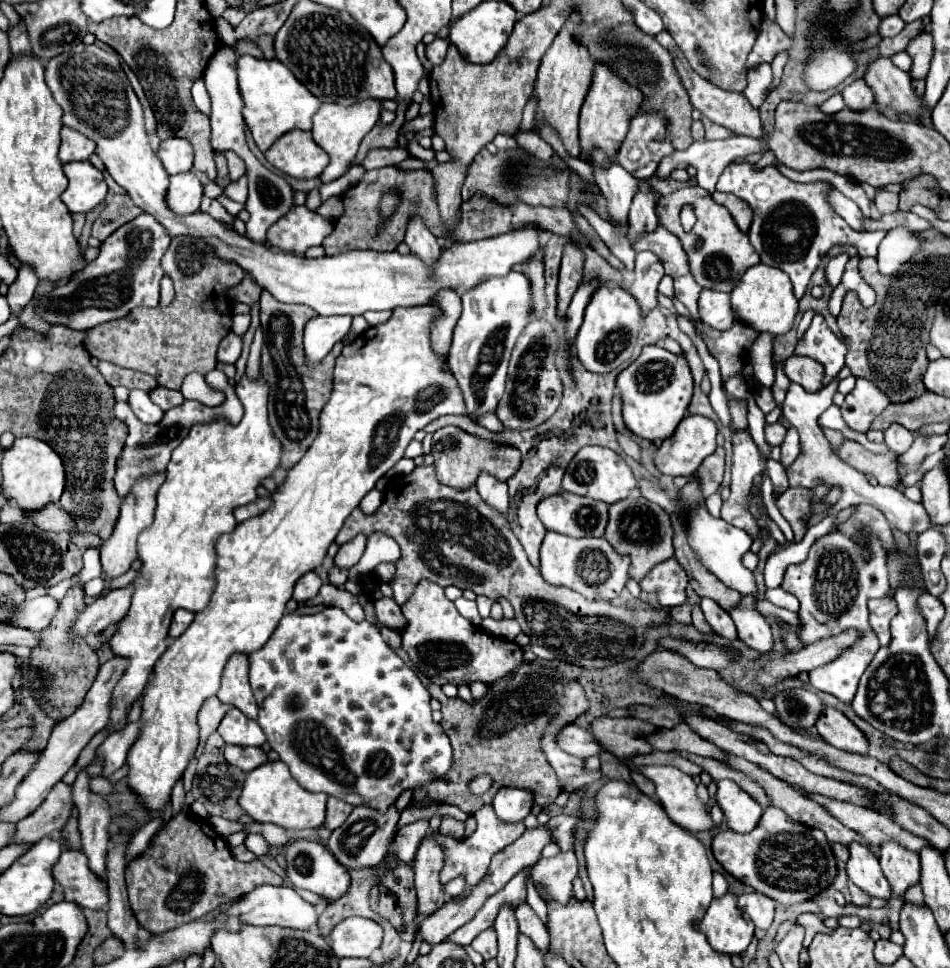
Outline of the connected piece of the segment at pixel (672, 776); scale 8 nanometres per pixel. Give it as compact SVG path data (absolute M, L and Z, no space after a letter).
M630 766L630 768L642 772L646 778L650 778L656 784L656 796L662 802L662 806L668 812L668 816L676 824L680 824L682 828L686 828L690 832L714 832L714 834L718 832L718 828L716 828L714 820L712 820L712 814L706 810L706 804L698 798L696 782L692 780L692 776L680 772L674 766L642 766L642 768Z

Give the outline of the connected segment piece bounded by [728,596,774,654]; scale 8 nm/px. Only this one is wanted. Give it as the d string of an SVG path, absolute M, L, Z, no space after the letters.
M742 596L736 606L730 608L728 612L736 624L738 638L744 640L750 648L758 652L768 652L772 650L772 632L764 616L756 610L756 600L752 596Z

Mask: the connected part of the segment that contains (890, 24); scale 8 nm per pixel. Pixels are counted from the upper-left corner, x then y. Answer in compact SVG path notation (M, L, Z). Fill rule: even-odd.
M894 14L894 16L886 16L886 18L880 22L878 34L880 34L880 36L896 36L902 28L904 28L902 18L898 18L898 16Z

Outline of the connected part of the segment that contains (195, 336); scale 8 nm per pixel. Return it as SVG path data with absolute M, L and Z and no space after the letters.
M194 236L172 238L168 250L162 256L162 268L174 282L174 290L176 290L174 300L166 308L134 308L124 318L86 330L84 348L88 350L88 354L92 354L98 360L108 360L124 368L148 372L158 380L160 386L180 390L186 374L190 372L208 374L210 370L214 370L218 344L230 332L230 318L232 318L230 304L232 302L226 296L226 288L236 286L242 280L244 272L238 264L226 262L218 258L216 254L208 254L208 244L204 244L202 238L194 238Z

